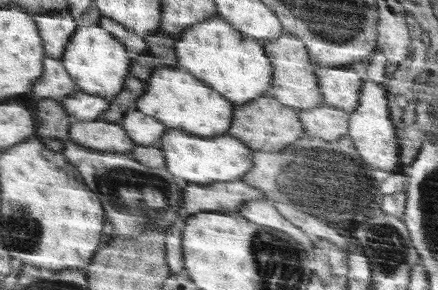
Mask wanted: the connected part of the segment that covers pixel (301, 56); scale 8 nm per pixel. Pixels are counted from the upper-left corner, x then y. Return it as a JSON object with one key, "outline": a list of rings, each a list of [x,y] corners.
{"outline":[[[284,33],[280,38],[262,40],[260,43],[266,43],[266,51],[270,51],[270,55],[274,55],[274,63],[278,63],[278,83],[274,83],[274,91],[270,91],[270,96],[297,111],[324,105],[322,92],[318,88],[315,65],[310,59],[309,48],[302,40]]]}

